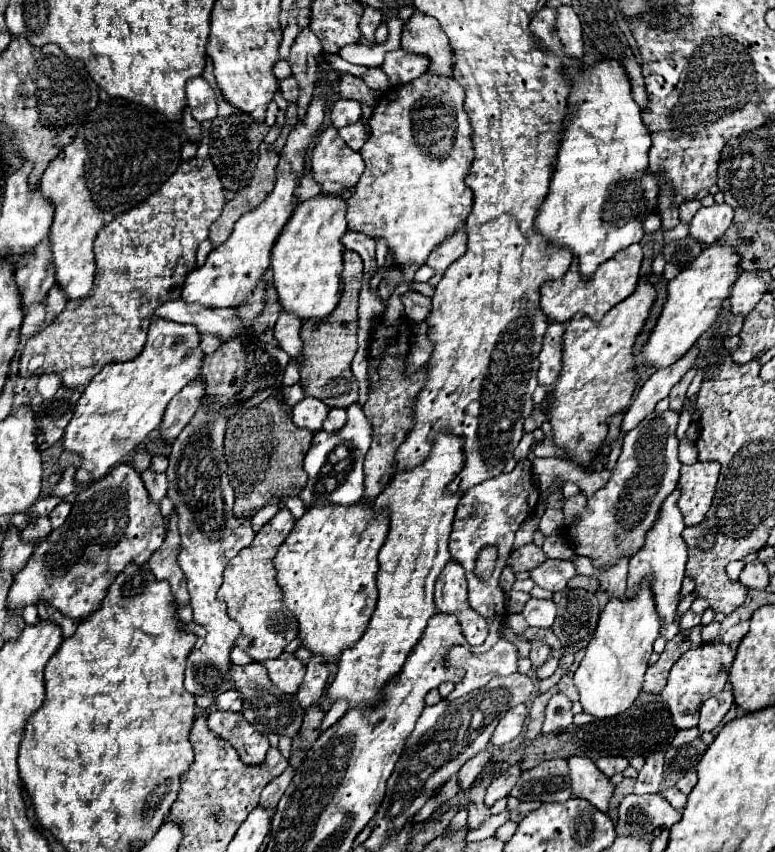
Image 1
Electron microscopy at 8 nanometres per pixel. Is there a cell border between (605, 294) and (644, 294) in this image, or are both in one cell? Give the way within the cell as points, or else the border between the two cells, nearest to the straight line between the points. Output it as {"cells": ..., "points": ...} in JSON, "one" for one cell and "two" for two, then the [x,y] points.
{"cells":"two","points":[[599,321],[617,303],[632,295],[635,289],[637,289],[640,280]]}

